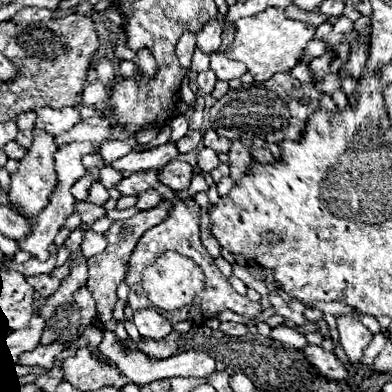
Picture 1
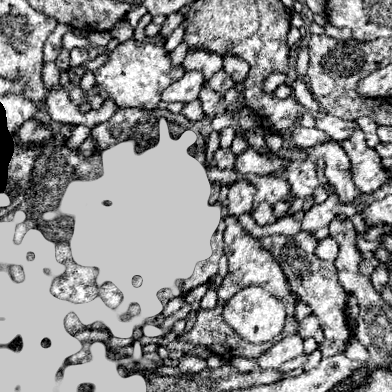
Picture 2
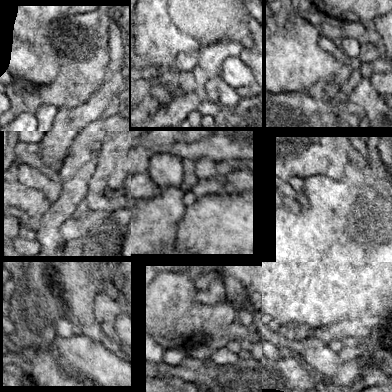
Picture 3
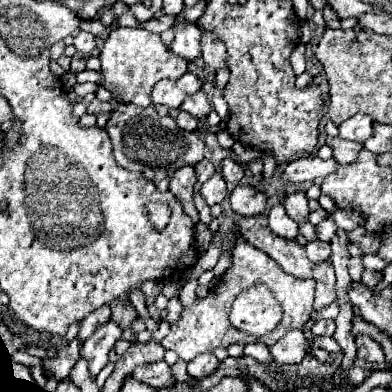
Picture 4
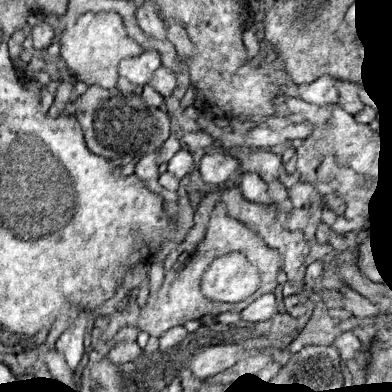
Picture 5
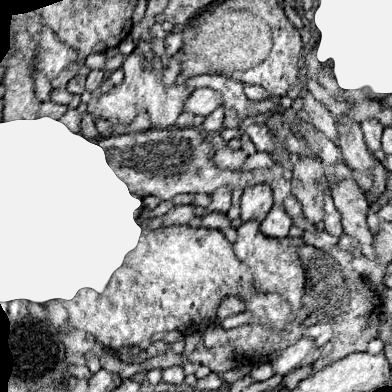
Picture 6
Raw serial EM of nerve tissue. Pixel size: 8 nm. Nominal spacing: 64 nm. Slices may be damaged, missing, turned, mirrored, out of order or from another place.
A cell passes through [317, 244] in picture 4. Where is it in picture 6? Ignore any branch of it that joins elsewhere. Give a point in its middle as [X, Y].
[365, 265]

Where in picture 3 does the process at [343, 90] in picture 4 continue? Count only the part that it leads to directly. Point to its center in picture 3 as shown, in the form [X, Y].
[80, 40]

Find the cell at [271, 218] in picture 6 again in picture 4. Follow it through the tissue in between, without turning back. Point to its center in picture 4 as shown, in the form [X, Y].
[280, 224]

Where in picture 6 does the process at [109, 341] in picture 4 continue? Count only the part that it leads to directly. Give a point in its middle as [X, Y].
[98, 383]

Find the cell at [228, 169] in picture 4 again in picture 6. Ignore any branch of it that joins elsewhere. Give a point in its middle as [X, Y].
[223, 159]

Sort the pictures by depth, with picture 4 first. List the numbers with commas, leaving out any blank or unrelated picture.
4, 5, 1, 2, 3, 6

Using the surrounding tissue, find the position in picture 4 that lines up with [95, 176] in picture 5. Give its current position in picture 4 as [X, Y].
[125, 191]

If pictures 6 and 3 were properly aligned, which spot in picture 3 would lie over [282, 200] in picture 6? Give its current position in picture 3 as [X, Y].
[137, 166]

